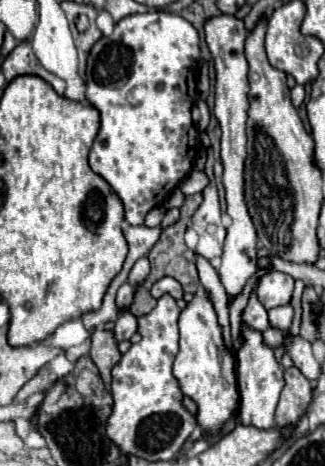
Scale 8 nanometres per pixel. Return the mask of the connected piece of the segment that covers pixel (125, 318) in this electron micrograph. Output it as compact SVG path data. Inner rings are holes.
M130 312L120 314L120 318L114 322L114 330L112 330L114 338L118 342L122 340L130 340L136 334L136 318Z

